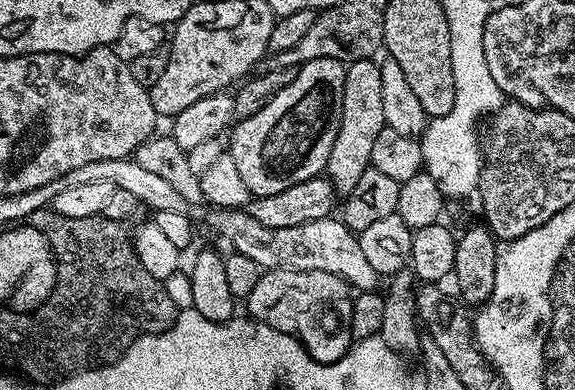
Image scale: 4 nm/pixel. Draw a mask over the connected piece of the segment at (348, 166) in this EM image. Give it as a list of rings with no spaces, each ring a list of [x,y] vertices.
[[[375,59],[356,60],[344,69],[344,89],[342,90],[342,118],[334,146],[330,146],[330,158],[326,175],[332,184],[332,191],[343,198],[354,190],[354,186],[366,174],[372,163],[374,138],[385,128],[382,114],[382,74]]]

